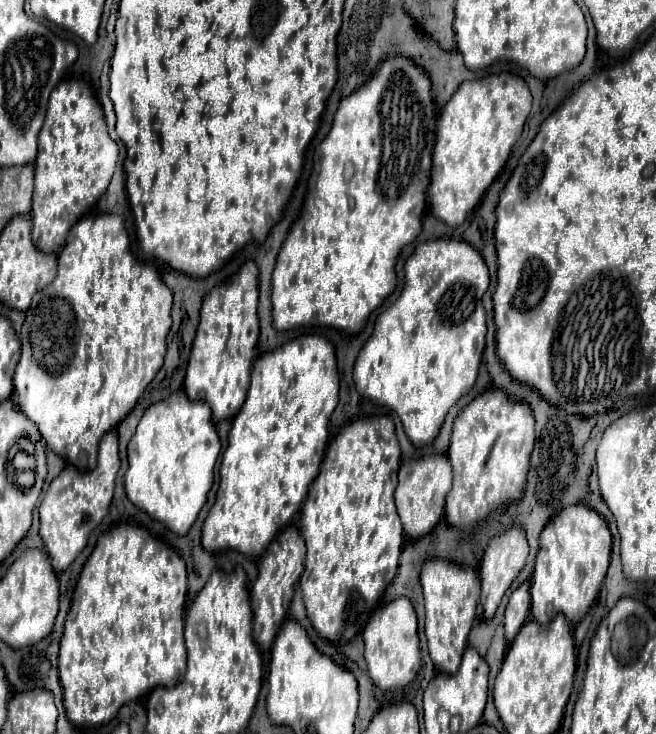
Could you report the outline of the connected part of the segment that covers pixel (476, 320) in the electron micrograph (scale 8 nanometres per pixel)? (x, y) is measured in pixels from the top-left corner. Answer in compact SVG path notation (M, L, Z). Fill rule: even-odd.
M434 238L434 240L428 240L424 244L420 244L414 254L406 260L404 264L404 288L402 288L402 294L400 298L388 308L384 310L376 322L374 322L374 330L372 330L372 336L368 338L368 342L362 346L358 358L356 358L356 364L354 364L354 384L358 388L358 392L368 398L368 400L374 400L378 404L384 404L388 408L392 408L400 420L402 420L402 426L406 430L406 436L410 438L410 442L414 446L426 446L430 444L438 432L440 432L440 426L448 414L448 410L454 406L454 402L464 396L466 392L470 392L470 388L474 386L476 382L476 376L478 376L478 368L480 368L480 362L482 362L482 352L484 352L484 338L486 338L486 312L482 308L482 296L488 288L488 268L484 264L484 258L480 256L480 252L464 242L464 240L454 240L454 238Z

